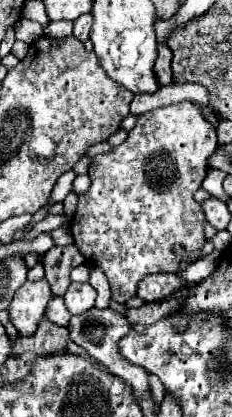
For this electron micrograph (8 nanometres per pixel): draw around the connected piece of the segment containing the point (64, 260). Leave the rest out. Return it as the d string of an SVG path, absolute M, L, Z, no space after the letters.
M74 244L70 246L54 246L44 254L44 270L46 278L52 286L54 296L62 296L70 284L70 270L84 262L80 250Z

